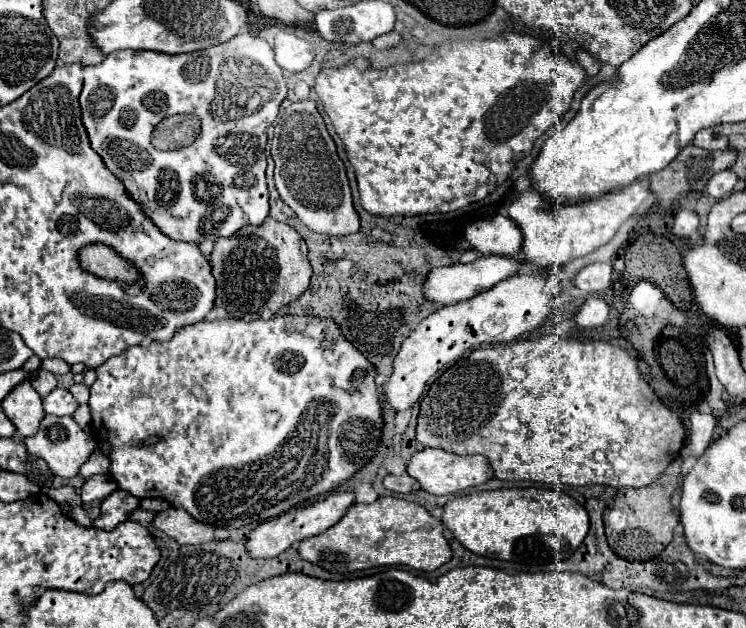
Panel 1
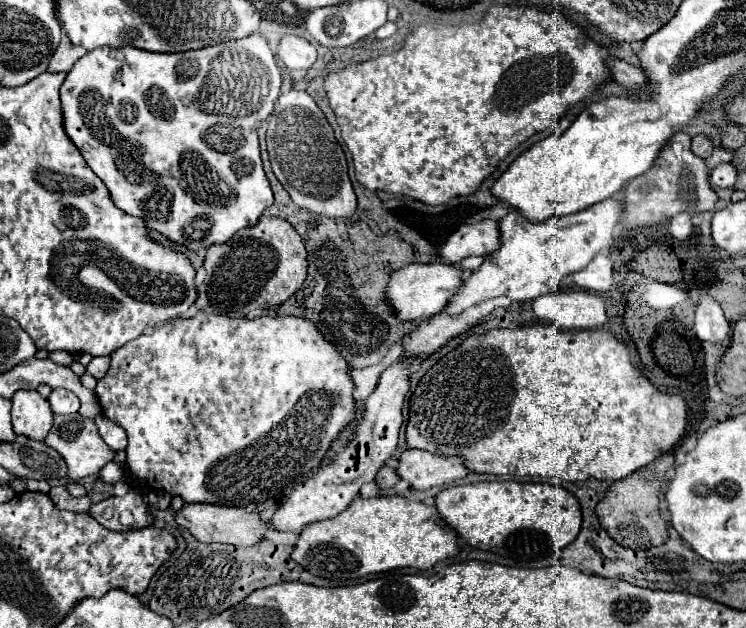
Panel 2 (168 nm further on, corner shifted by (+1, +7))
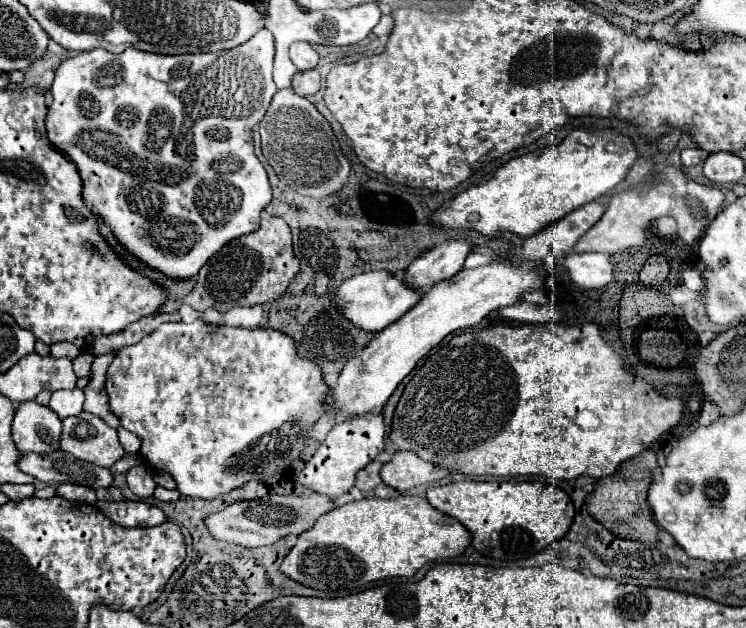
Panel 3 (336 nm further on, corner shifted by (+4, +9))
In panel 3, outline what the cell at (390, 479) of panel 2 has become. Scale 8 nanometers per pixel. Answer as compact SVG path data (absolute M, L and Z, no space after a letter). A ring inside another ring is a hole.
M371 461L367 467L363 467L363 469L357 473L357 477L355 477L355 487L359 487L361 491L373 491L373 489L381 483L379 469L381 469L381 463L379 463L379 461Z

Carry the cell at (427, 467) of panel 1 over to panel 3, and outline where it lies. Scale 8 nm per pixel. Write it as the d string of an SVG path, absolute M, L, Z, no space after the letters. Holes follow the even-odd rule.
M397 451L391 457L391 461L381 467L383 483L393 487L395 491L407 491L417 485L433 483L447 475L449 475L447 469L433 467L431 463L417 459L417 455L413 455L409 451Z

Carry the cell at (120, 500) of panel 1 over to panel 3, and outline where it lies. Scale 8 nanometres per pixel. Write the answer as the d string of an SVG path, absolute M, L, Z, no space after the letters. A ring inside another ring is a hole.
M99 501L97 507L119 525L145 525L145 523L165 523L165 513L143 501L121 501L121 503L105 503Z

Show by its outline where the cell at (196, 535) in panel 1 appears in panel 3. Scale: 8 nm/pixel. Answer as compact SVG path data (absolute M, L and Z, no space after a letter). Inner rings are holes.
M317 493L299 495L299 497L271 495L265 499L241 501L241 503L229 505L227 509L223 509L219 513L209 515L209 519L205 523L215 539L237 543L243 547L263 547L263 545L271 545L291 533L301 535L303 531L309 531L313 527L313 523L321 515L329 513L333 507L335 507L333 499L329 499L325 495L317 495Z

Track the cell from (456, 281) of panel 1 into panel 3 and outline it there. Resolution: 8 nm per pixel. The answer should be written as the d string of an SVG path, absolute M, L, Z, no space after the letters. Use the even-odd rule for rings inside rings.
M369 271L339 283L337 289L331 291L329 299L335 303L337 313L349 319L357 329L375 333L393 323L393 319L405 315L405 311L409 311L409 307L413 307L413 303L417 303L421 295L415 293L411 287L405 287L403 279L397 279L387 271Z

